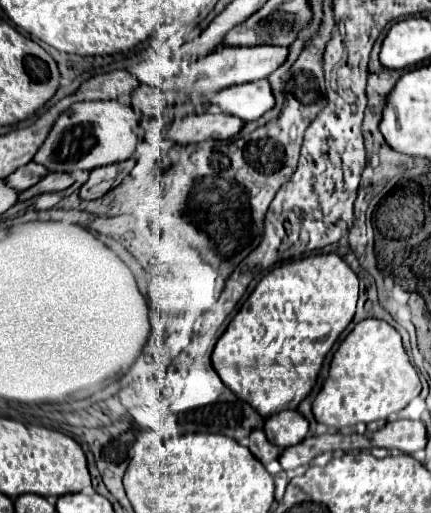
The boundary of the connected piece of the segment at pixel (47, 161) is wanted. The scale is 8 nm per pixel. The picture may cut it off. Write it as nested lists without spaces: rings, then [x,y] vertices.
[[[89,100],[75,102],[53,124],[45,144],[35,154],[35,162],[49,168],[49,172],[73,172],[93,170],[109,166],[121,160],[129,160],[141,142],[139,122],[143,116],[135,116],[125,102],[119,100]]]

